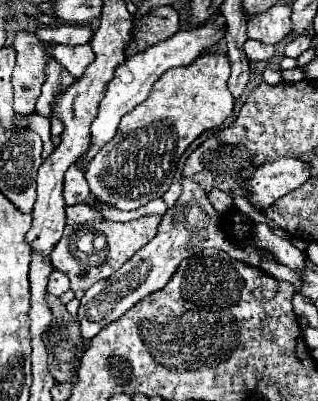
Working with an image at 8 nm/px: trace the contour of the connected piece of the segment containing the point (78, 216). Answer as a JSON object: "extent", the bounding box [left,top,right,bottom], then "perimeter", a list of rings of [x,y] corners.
{"extent":[66,204,102,224],"perimeter":[[[76,204],[76,206],[66,206],[66,216],[68,216],[68,224],[82,224],[86,220],[96,220],[102,218],[100,212],[96,214],[90,206],[86,204]]]}

